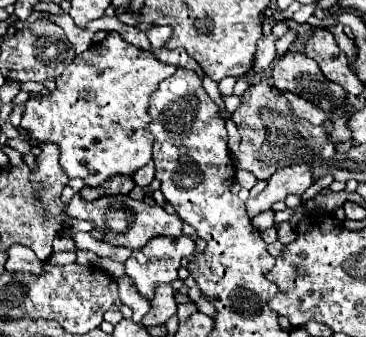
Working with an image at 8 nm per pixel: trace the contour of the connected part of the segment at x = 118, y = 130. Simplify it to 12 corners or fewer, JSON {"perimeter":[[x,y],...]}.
{"perimeter":[[118,32],[20,128],[100,186],[152,160],[148,106],[178,66]]}

